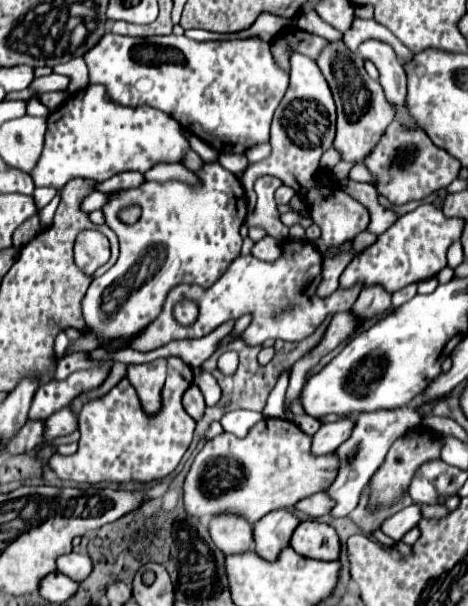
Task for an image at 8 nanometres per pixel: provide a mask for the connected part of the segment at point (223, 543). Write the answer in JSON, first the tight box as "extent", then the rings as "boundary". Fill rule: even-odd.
{"extent":[208,515,252,555],"boundary":[[[216,515],[208,523],[214,545],[226,555],[244,553],[252,549],[252,525],[240,515]]]}

